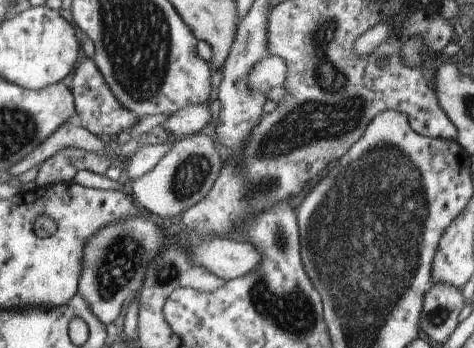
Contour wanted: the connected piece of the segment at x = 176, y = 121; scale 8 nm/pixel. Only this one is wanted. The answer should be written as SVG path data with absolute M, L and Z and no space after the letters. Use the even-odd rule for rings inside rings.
M208 102L181 107L170 113L163 128L181 137L199 133L211 120L207 106Z

